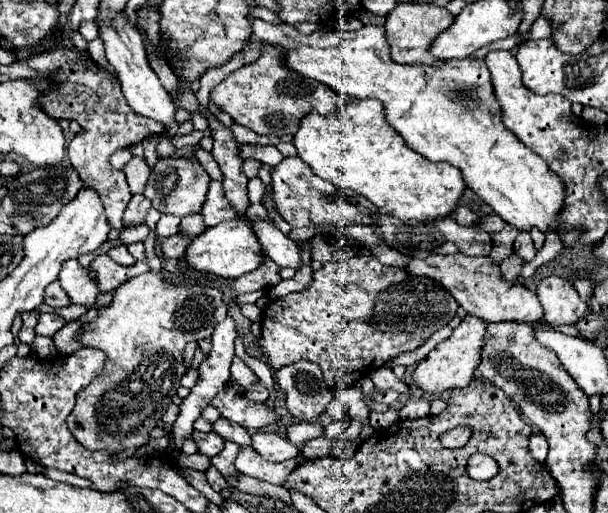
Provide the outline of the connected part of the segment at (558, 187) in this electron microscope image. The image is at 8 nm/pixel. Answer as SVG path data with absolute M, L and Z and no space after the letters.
M248 18L250 24L252 24L252 36L248 40L248 44L254 44L254 42L260 42L264 46L278 46L282 48L286 54L284 54L284 64L286 68L290 68L292 72L304 76L304 78L310 78L310 80L316 80L324 86L330 86L334 88L336 92L344 94L344 96L356 96L356 98L376 98L384 104L384 110L386 110L386 120L388 124L404 138L404 142L408 144L408 148L412 148L414 152L422 154L424 158L432 160L432 162L450 162L454 164L456 168L460 168L462 172L462 178L466 182L466 186L470 190L474 190L486 204L490 204L490 208L506 222L510 222L512 226L516 226L518 230L524 230L524 232L530 232L532 226L536 226L538 230L542 230L544 234L548 232L548 228L556 230L558 232L558 224L556 224L556 216L560 212L560 206L564 204L564 182L552 174L546 166L544 160L540 160L538 154L534 154L530 148L526 148L512 132L508 132L500 120L500 110L498 110L498 102L494 98L494 90L492 90L492 82L490 82L490 74L488 74L488 68L484 64L484 58L464 58L464 60L448 60L448 62L442 62L442 64L434 64L434 66L400 66L400 64L394 64L392 58L390 58L390 50L388 50L388 44L384 40L384 26L364 26L356 32L338 32L338 30L328 30L328 32L312 32L312 34L302 34L296 30L296 26L290 26L290 24L272 24L272 22L266 22L266 20L260 20L260 18Z

